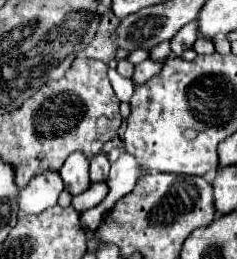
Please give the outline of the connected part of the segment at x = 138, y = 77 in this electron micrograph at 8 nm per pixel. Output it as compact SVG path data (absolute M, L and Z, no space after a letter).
M144 60L144 62L140 62L140 64L136 66L136 72L134 72L134 76L132 76L134 84L144 84L144 82L146 82L146 80L150 80L152 76L156 76L164 64L166 64L166 60L162 60L162 62Z

